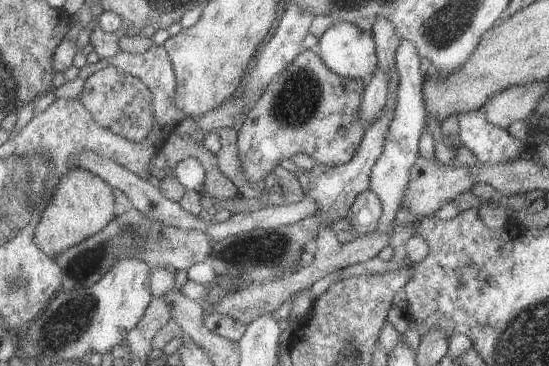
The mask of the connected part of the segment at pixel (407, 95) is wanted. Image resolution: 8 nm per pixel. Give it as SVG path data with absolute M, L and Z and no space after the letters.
M401 40L396 50L395 61L399 72L399 90L394 110L394 120L388 128L388 134L384 138L382 154L372 167L370 176L370 190L378 196L383 213L379 219L377 230L380 234L391 234L394 229L392 221L396 218L396 211L404 201L406 188L410 182L410 170L416 164L419 157L419 140L426 127L426 108L424 108L424 94L422 94L422 82L424 77L420 72L420 59L418 50L408 40Z

